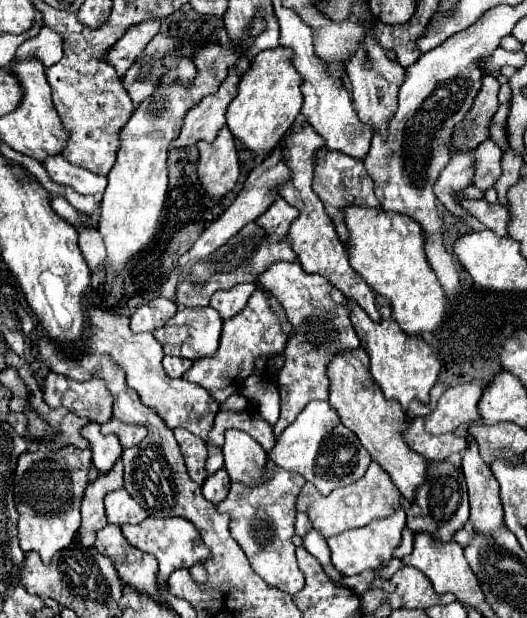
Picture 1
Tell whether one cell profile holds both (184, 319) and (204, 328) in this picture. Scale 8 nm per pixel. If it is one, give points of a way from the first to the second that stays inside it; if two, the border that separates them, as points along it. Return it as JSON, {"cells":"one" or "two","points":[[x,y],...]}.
{"cells":"one","points":[[194,324]]}

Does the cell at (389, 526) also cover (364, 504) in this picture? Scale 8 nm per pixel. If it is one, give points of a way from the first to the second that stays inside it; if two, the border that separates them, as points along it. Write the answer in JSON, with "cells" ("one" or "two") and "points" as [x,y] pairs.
{"cells":"two","points":[[326,539],[329,539],[331,536],[337,536],[337,534],[341,534],[345,530],[367,526],[373,520],[390,516],[402,507]]}

